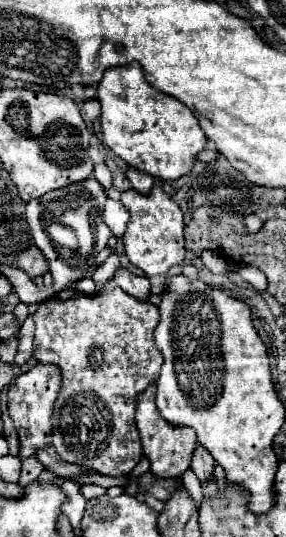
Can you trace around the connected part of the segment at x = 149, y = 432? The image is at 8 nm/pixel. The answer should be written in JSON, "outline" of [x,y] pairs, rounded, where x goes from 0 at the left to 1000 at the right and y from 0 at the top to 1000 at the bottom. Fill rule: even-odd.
{"outline":[[[542,715],[521,719],[479,745],[479,801],[493,808],[500,845],[528,860],[528,883],[549,890],[633,890],[647,875],[668,872],[668,853],[689,834],[682,801],[668,797],[612,797],[591,786],[556,778],[542,764]]]}

